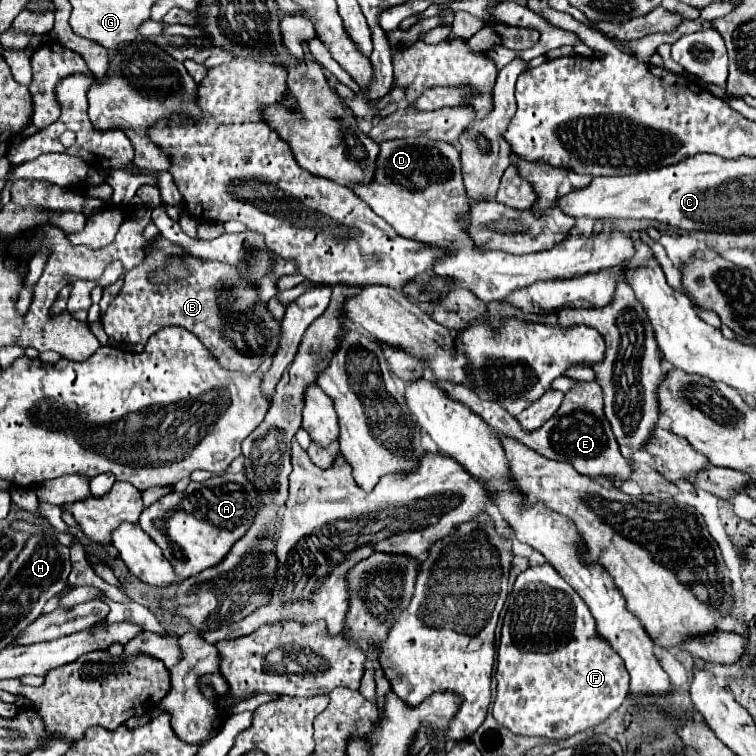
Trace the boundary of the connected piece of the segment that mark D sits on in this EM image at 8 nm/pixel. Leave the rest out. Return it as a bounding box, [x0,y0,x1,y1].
[354,136,636,302]

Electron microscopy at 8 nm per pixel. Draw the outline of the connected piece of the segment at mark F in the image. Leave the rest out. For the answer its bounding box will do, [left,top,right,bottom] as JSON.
[492,562,630,740]

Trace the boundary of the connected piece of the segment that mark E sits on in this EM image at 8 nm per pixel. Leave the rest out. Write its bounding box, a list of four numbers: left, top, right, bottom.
[436,382,630,480]

